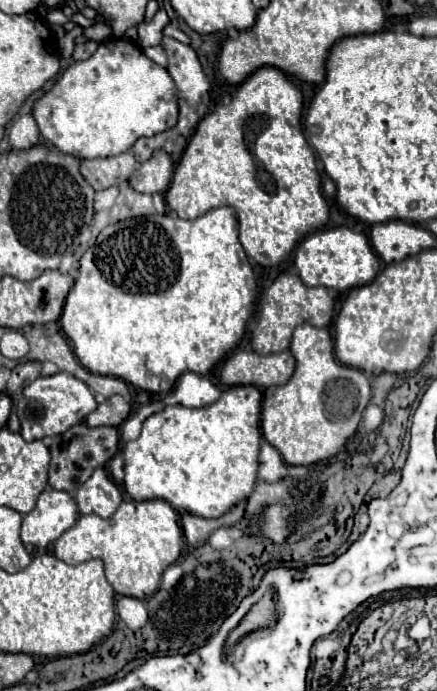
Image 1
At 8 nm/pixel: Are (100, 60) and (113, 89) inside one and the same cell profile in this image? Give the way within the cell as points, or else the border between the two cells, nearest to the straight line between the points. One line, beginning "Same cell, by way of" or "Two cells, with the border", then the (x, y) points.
Same cell, by way of (103, 75)

